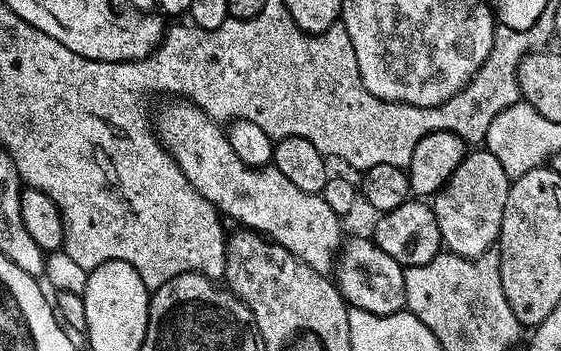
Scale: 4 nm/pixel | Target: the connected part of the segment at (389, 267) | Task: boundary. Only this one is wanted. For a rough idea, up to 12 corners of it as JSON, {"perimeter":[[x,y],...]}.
{"perimeter":[[348,239],[335,285],[375,316],[407,306],[406,267],[376,242]]}

